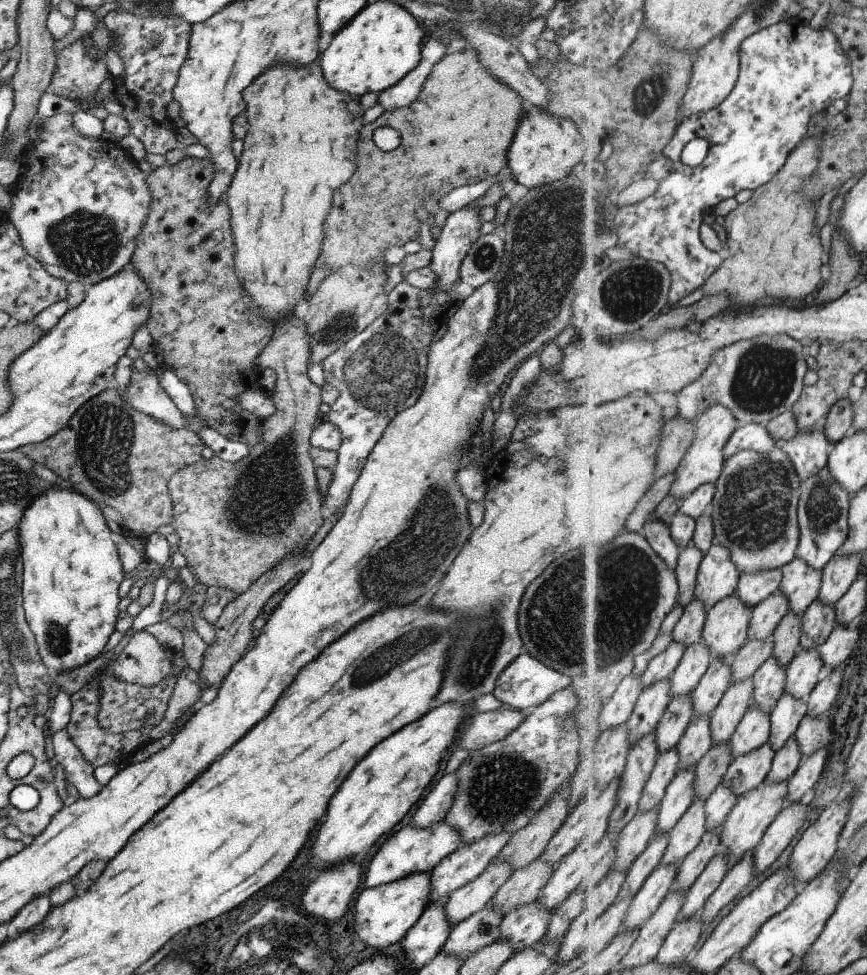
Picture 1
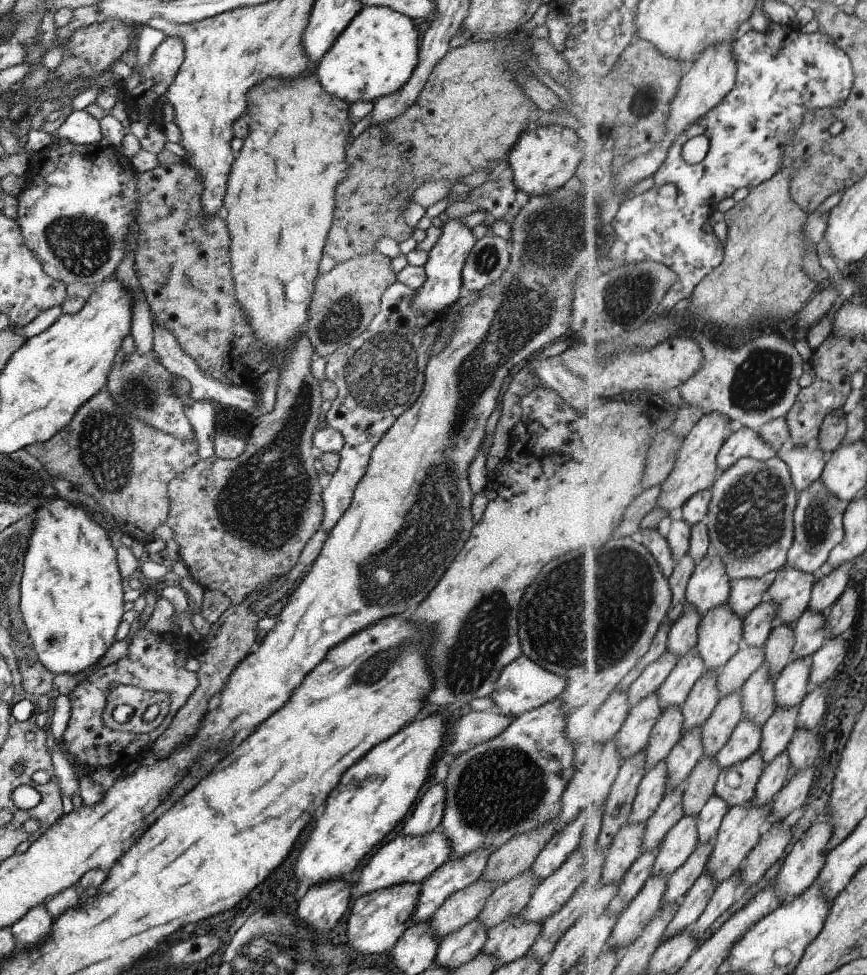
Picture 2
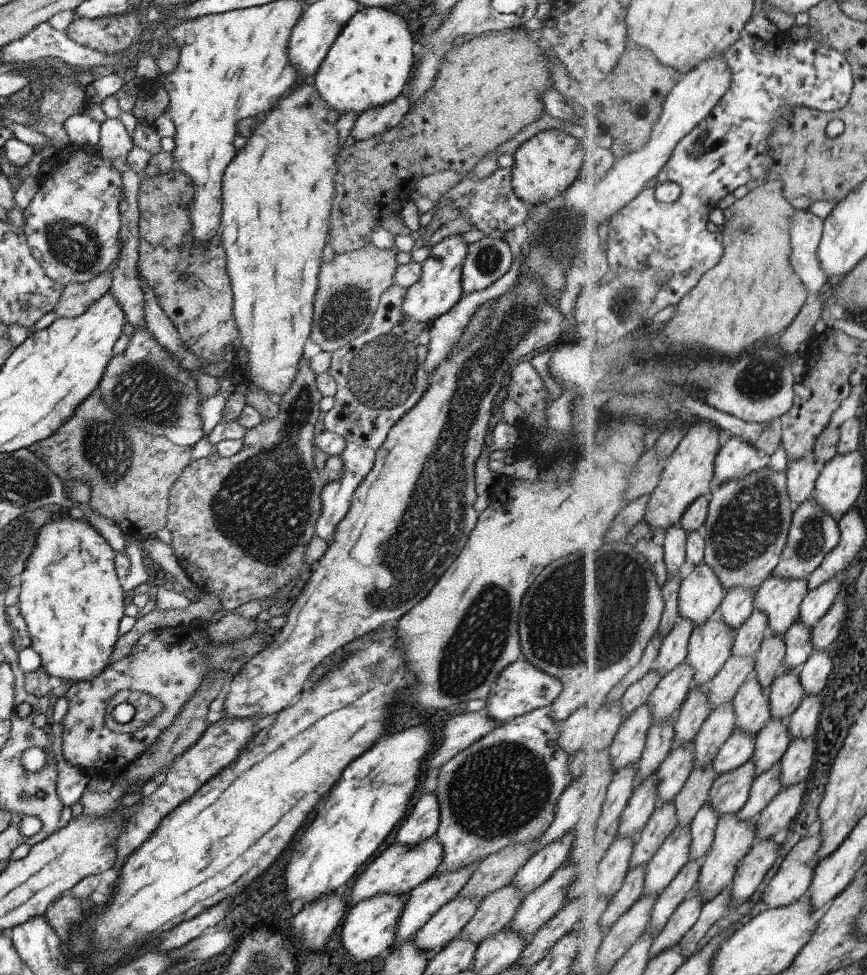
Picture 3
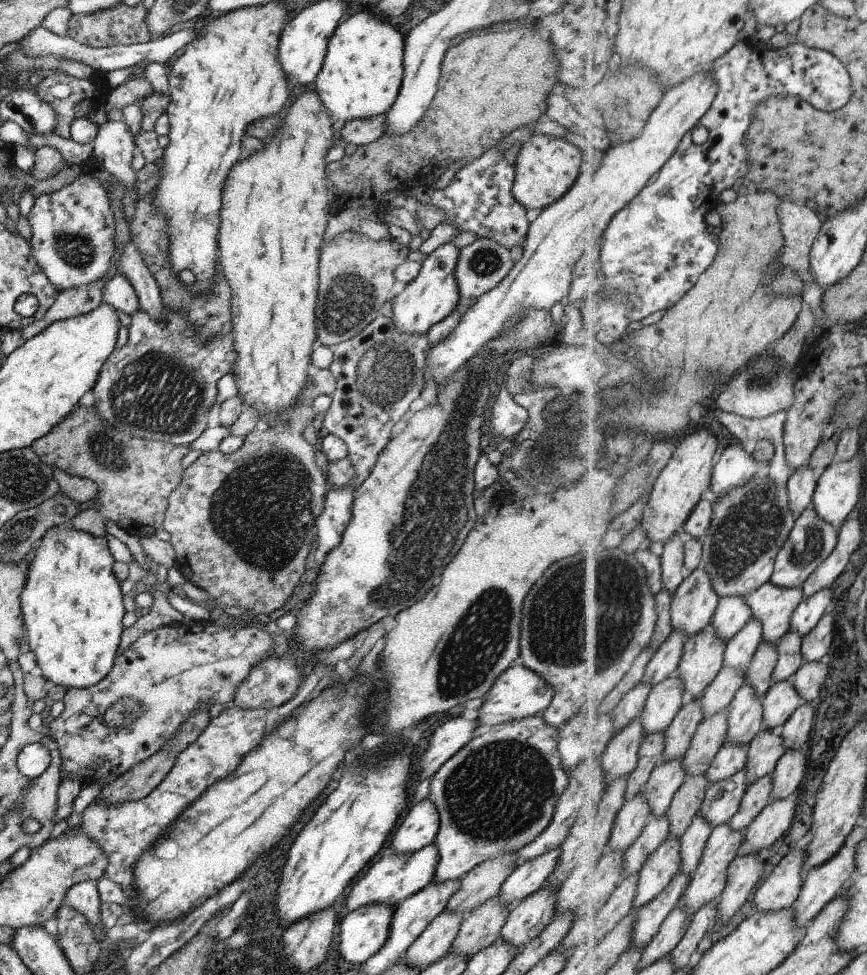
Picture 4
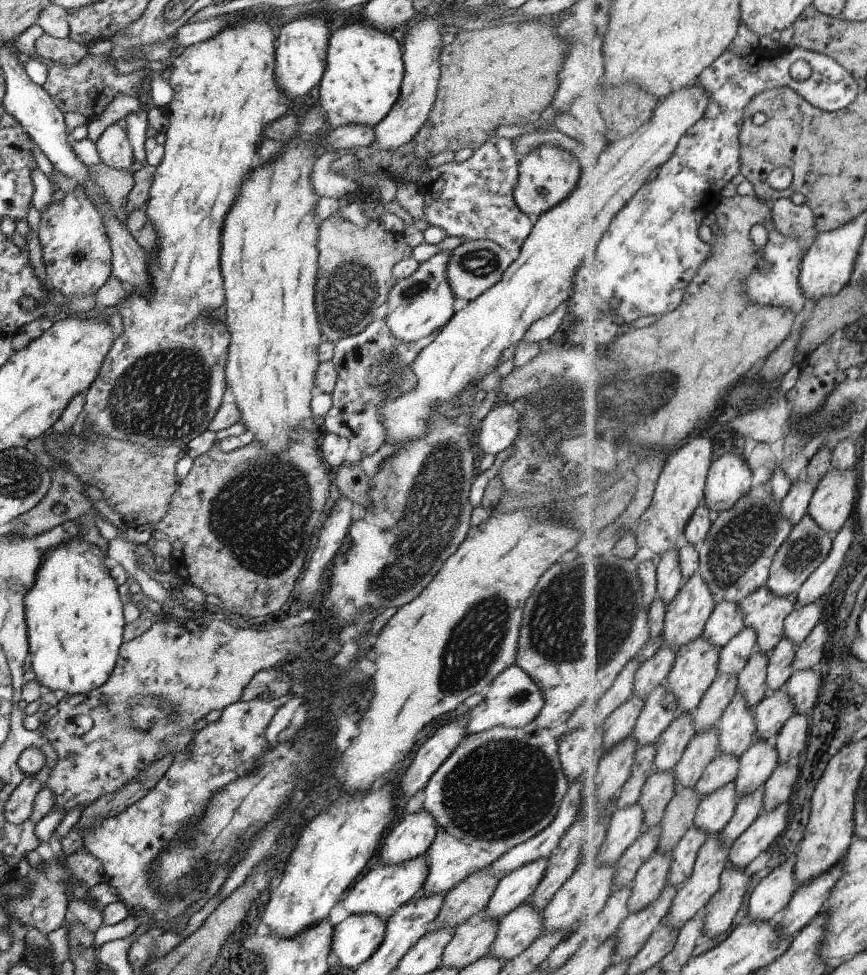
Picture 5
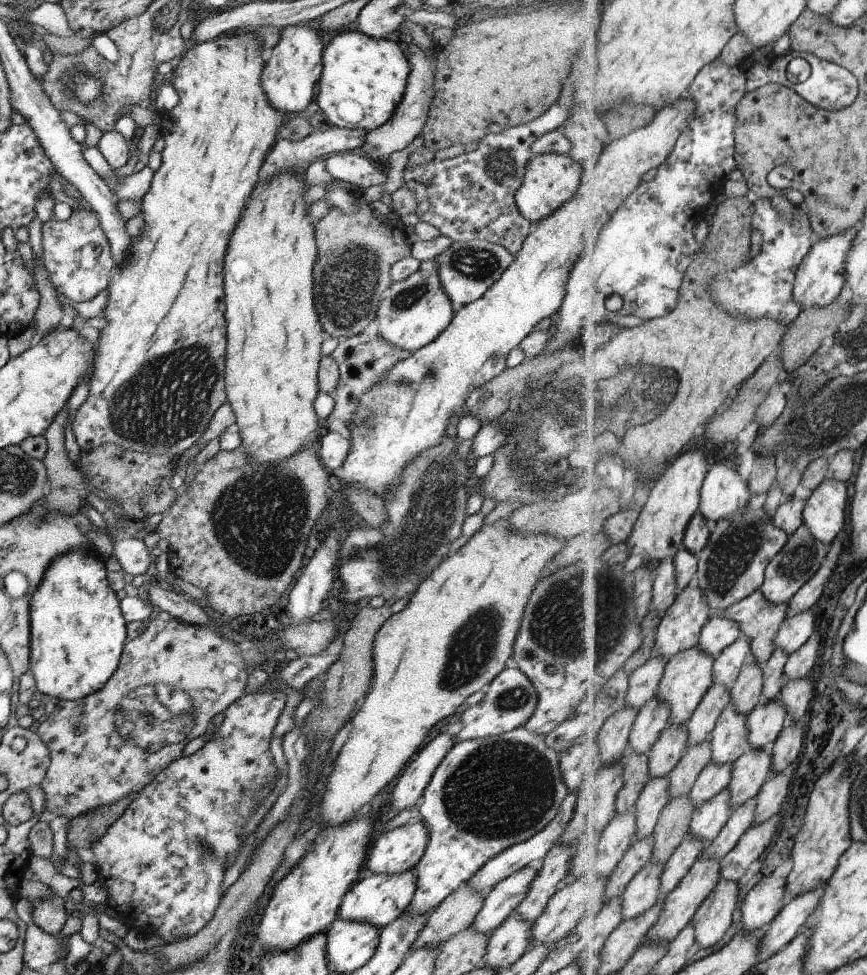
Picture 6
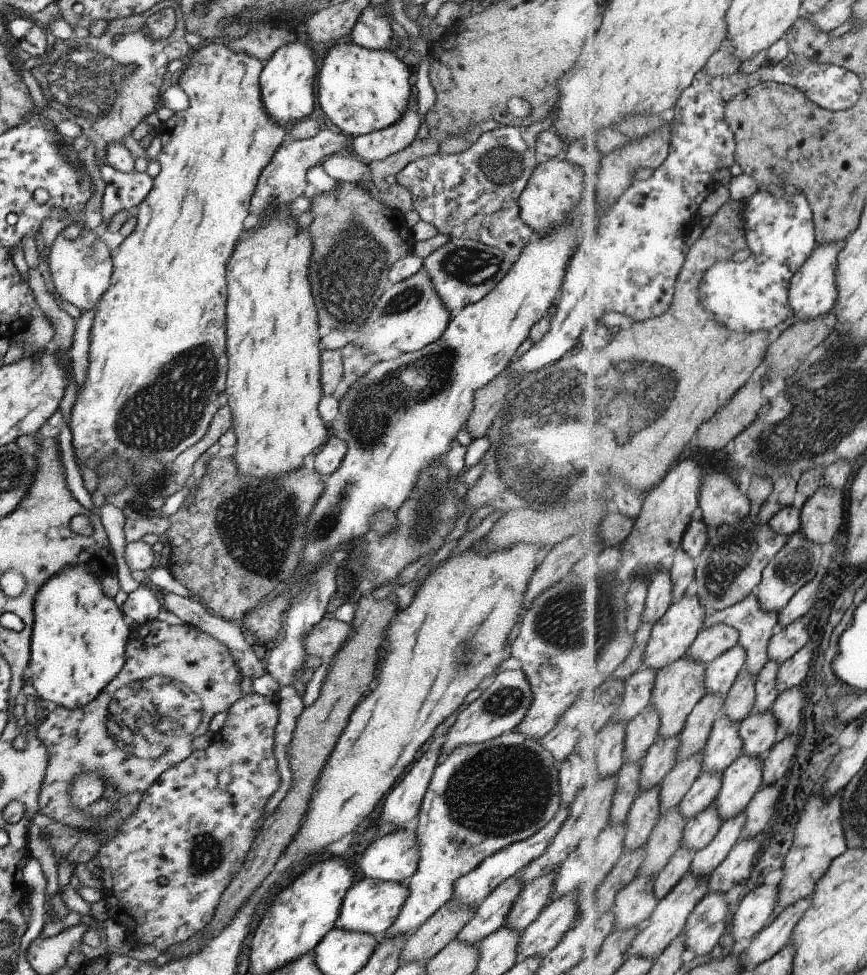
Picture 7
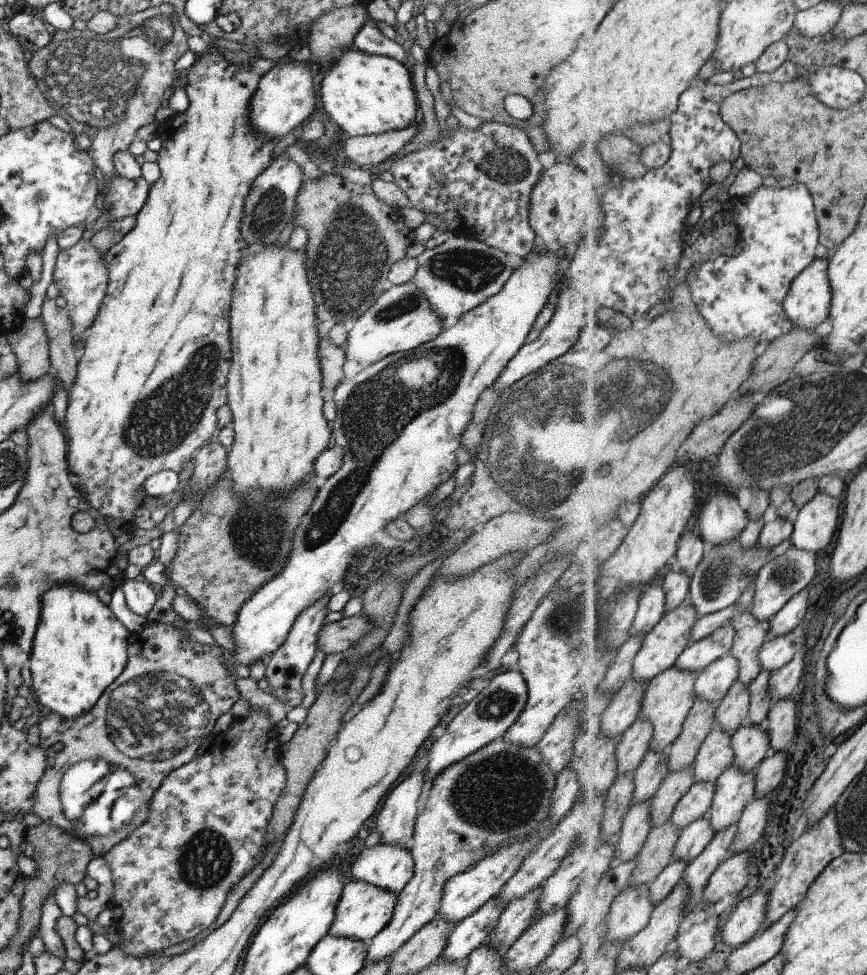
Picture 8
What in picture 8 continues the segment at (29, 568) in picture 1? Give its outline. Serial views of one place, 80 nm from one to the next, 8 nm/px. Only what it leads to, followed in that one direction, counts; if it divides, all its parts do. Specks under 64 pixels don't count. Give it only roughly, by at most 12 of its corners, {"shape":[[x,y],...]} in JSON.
{"shape":[[96,593],[40,594],[31,692],[75,719],[123,672],[133,635]]}

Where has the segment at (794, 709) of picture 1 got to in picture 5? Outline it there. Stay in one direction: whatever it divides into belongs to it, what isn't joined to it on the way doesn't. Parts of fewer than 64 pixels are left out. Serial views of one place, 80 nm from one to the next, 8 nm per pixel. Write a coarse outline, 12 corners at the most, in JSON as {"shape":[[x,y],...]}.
{"shape":[[758,740],[740,758],[740,798],[766,784],[779,766],[774,741]]}

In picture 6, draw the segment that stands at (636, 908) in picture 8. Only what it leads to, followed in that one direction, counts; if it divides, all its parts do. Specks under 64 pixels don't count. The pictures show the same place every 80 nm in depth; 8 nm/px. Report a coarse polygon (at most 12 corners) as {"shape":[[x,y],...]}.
{"shape":[[665,862],[648,863],[629,882],[623,920],[635,920],[661,899]]}

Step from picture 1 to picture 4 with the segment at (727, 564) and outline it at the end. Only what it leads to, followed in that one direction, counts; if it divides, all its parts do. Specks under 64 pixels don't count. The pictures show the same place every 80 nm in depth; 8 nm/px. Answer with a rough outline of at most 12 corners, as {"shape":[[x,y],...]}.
{"shape":[[699,567],[679,586],[671,626],[688,638],[712,624],[720,604]]}

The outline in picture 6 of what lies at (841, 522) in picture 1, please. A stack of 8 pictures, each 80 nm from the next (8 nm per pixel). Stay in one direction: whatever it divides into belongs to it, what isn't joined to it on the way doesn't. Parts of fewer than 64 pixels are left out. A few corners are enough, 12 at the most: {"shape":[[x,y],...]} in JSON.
{"shape":[[807,524],[766,569],[773,604],[789,603],[819,572],[827,544]]}

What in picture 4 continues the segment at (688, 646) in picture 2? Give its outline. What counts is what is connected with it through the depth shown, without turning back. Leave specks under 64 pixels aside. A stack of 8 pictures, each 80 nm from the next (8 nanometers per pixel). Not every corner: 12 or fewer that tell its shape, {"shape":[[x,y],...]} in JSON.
{"shape":[[674,630],[647,664],[655,686],[675,675],[683,658],[683,630]]}

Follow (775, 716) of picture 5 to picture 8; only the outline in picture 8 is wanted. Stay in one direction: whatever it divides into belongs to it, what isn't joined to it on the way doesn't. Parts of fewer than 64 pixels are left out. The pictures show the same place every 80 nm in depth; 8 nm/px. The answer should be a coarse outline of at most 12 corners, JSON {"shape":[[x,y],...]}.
{"shape":[[763,724],[741,725],[732,736],[733,765],[757,770],[772,753]]}

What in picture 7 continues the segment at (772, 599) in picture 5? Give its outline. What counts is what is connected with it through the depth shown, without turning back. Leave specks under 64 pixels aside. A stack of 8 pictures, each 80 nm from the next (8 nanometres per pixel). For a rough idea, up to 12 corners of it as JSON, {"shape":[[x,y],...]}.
{"shape":[[754,590],[707,615],[704,628],[725,623],[740,632],[754,676],[770,661],[780,614],[763,608]]}

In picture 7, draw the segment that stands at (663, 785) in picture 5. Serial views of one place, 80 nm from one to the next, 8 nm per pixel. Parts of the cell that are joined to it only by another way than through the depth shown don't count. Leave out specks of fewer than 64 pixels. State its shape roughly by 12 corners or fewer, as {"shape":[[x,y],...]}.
{"shape":[[662,784],[642,791],[627,820],[624,852],[648,843],[661,817]]}

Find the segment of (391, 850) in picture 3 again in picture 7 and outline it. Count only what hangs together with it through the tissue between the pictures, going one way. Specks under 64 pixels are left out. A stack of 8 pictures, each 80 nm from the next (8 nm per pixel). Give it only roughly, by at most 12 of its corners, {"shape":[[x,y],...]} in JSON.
{"shape":[[363,877],[334,926],[378,938],[396,919],[403,883]]}

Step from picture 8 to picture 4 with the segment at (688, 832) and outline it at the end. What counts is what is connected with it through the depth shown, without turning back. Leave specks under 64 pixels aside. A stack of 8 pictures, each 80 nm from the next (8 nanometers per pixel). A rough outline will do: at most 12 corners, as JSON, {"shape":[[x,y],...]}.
{"shape":[[747,768],[711,784],[701,814],[714,828],[730,822],[747,793]]}

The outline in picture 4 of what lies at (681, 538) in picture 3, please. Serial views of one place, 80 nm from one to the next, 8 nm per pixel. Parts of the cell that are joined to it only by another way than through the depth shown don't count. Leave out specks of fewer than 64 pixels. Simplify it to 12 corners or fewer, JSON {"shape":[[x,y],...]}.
{"shape":[[680,531],[661,547],[663,589],[674,595],[683,576],[686,544]]}

